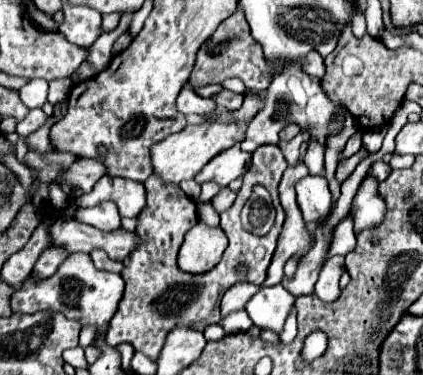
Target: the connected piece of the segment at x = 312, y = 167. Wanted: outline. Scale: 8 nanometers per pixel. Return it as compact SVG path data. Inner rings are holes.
M315 141L309 143L309 149L307 149L305 157L303 157L303 163L307 165L311 175L321 175L323 173L323 169L325 169L323 153L325 153L325 149L319 143L315 143Z

